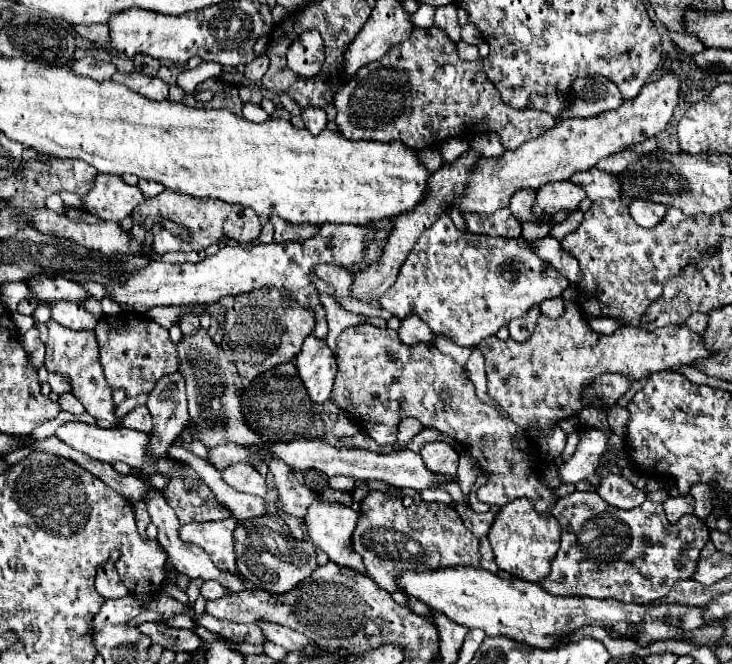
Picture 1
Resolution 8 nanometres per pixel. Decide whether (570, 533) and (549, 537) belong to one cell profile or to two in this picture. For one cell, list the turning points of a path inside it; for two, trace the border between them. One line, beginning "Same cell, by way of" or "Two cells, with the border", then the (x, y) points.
Two cells, with the border (539, 584), (539, 581), (542, 581), (551, 572), (551, 563), (557, 556), (560, 547), (561, 526), (552, 514)

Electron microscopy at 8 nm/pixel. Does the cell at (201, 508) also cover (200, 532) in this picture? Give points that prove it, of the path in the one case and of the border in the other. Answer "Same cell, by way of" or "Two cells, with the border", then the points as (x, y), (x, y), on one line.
Two cells, with the border (180, 524), (187, 524), (192, 522), (218, 521), (226, 519), (228, 516)

